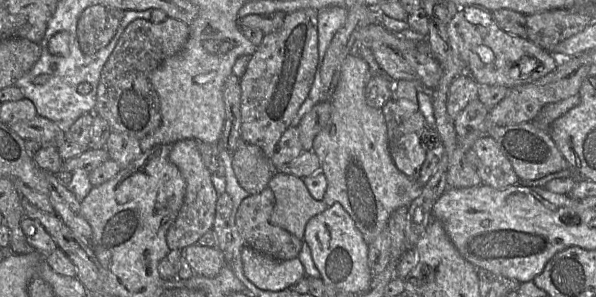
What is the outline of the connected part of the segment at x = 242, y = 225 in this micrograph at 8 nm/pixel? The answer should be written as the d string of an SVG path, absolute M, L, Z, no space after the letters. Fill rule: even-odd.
M266 188L257 194L250 194L243 199L235 217L238 232L245 245L250 246L257 252L279 261L297 258L304 242L284 229L271 224L270 217L274 204L275 196L270 188Z

